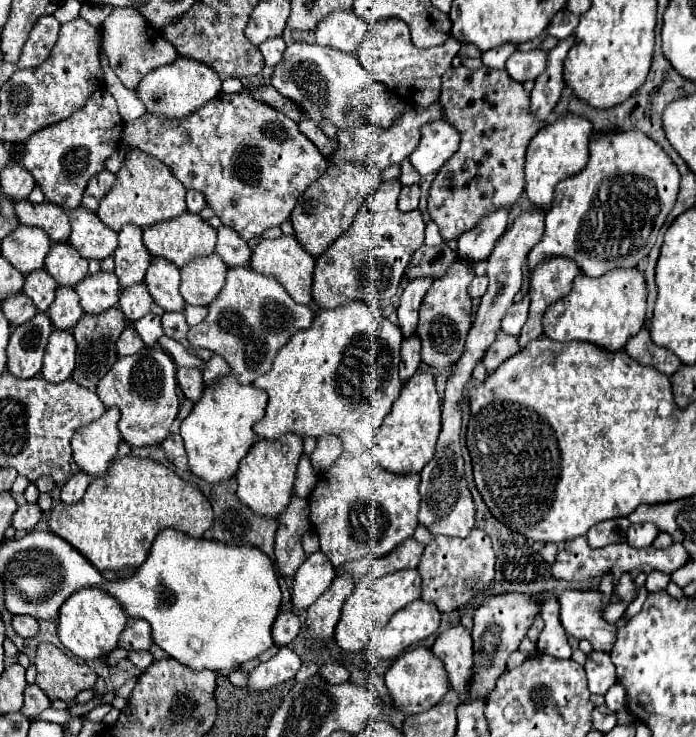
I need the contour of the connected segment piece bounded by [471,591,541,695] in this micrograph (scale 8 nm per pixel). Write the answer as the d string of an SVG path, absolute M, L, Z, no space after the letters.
M503 593L487 597L481 607L475 611L475 625L473 625L473 643L475 643L475 675L473 675L473 695L489 695L495 687L495 681L501 673L505 673L507 657L519 649L519 643L525 639L529 627L533 625L535 617L539 615L541 605L537 597L523 595L523 593Z

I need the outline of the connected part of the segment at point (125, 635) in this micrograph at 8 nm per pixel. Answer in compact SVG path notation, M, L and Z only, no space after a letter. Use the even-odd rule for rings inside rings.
M129 619L121 633L121 647L127 651L149 651L153 645L151 629L143 619Z

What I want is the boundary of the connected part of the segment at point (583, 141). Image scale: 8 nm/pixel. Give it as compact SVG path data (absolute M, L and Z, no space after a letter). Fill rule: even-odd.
M563 115L553 125L541 129L533 137L525 157L525 193L535 209L549 211L555 185L571 175L577 175L581 169L585 169L589 161L589 149L587 149L589 139L591 139L589 121L575 115Z

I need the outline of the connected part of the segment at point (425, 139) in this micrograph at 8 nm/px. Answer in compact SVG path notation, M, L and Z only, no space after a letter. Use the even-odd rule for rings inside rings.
M433 121L421 131L421 141L417 149L409 155L411 165L417 169L419 175L437 173L441 165L457 151L459 133L447 121Z

